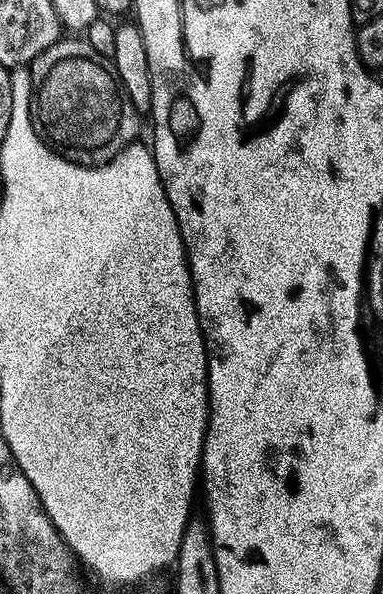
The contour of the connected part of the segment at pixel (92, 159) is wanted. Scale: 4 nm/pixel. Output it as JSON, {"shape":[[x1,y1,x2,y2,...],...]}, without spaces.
{"shape":[[61,39,54,42,42,55,38,55,30,66,32,74,32,122,36,131,49,145,62,151,63,156,77,165,104,165,112,161,114,155,122,152,125,145,137,140,132,129,119,129,119,125,127,119,132,109,130,99,125,97,120,88,120,80,116,74,116,66,107,56,104,57,88,41,67,41]]}

